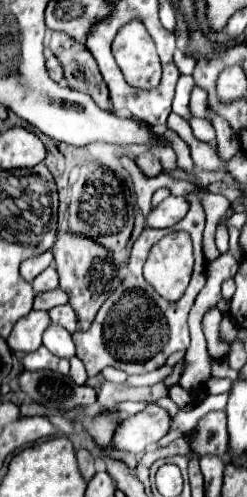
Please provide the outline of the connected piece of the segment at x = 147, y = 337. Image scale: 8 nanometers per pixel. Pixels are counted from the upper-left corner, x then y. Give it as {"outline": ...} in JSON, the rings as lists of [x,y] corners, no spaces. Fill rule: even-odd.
{"outline":[[[187,194],[185,200],[189,202],[187,216],[170,228],[172,231],[189,232],[193,238],[195,272],[185,296],[179,298],[177,302],[167,302],[159,294],[151,292],[151,286],[143,278],[143,264],[145,264],[147,252],[164,236],[160,236],[160,229],[144,229],[131,248],[127,278],[123,278],[117,290],[113,290],[113,294],[107,296],[107,302],[103,302],[103,306],[99,308],[91,328],[85,332],[73,334],[77,358],[85,364],[89,376],[97,376],[105,366],[119,368],[127,374],[145,374],[145,372],[161,368],[173,352],[189,348],[187,314],[193,306],[195,296],[205,286],[205,256],[201,248],[201,238],[203,238],[203,228],[205,228],[205,210],[195,194]]]}

